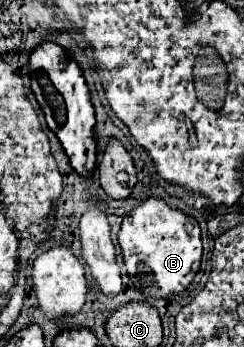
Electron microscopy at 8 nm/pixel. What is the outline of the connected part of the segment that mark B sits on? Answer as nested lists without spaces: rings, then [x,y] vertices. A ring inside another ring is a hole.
[[[149,196],[135,206],[121,224],[119,246],[131,282],[147,294],[167,296],[185,290],[201,264],[201,236],[195,218],[171,208],[163,198]],[[185,222],[193,222],[193,230],[187,232]],[[149,268],[149,270],[147,270]]]

